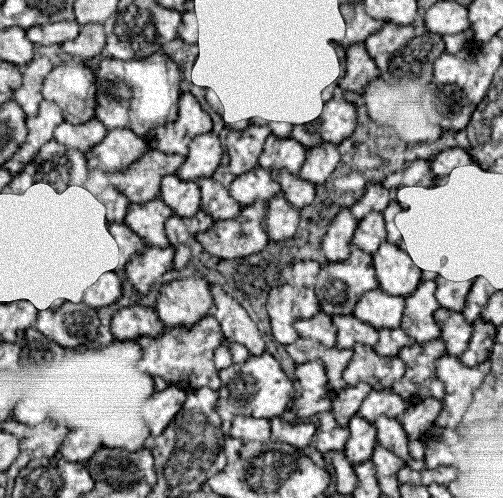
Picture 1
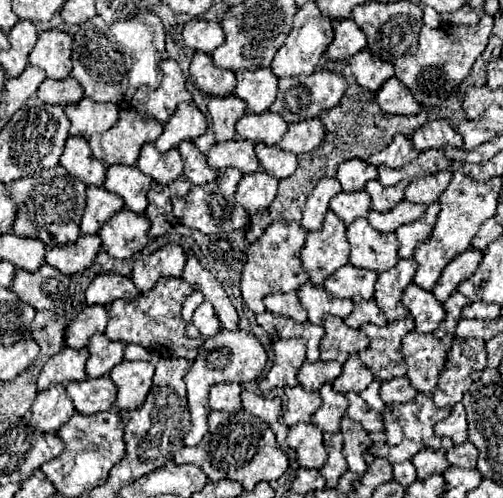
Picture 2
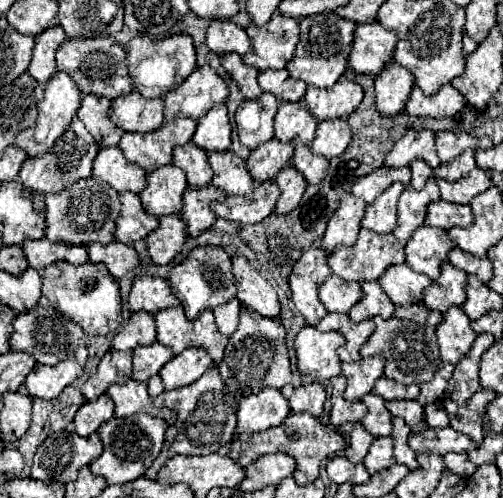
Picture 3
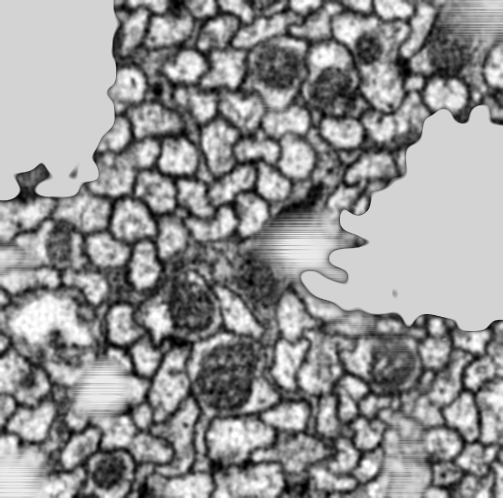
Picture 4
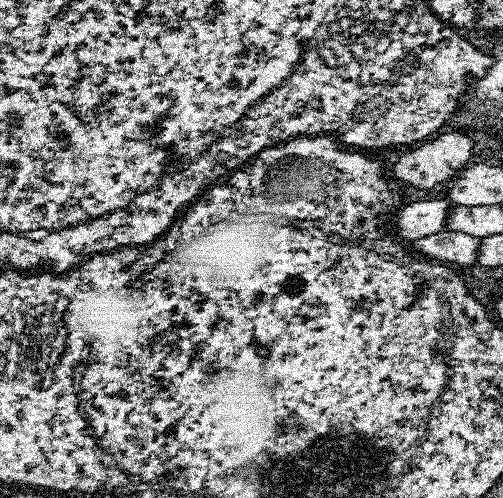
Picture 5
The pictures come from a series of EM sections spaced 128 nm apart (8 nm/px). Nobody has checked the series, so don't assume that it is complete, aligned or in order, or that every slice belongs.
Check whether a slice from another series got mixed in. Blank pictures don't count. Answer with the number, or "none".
5

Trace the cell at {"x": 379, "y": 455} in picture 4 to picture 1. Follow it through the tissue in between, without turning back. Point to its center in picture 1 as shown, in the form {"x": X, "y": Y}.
{"x": 367, "y": 494}

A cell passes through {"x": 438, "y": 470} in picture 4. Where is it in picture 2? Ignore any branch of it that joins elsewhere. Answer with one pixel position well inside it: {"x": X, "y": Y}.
{"x": 405, "y": 473}

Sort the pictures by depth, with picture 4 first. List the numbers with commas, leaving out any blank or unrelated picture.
4, 3, 1, 2

